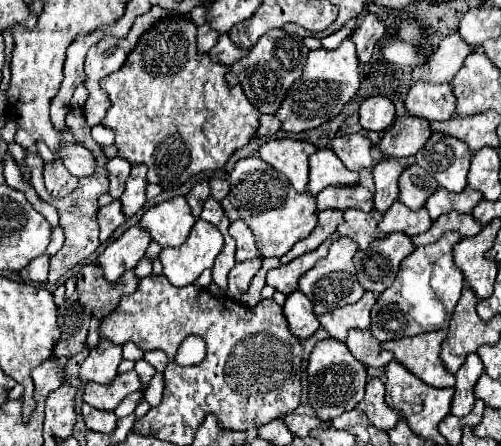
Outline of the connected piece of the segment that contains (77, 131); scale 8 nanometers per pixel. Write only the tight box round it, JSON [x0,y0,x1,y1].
[24,108,110,284]

